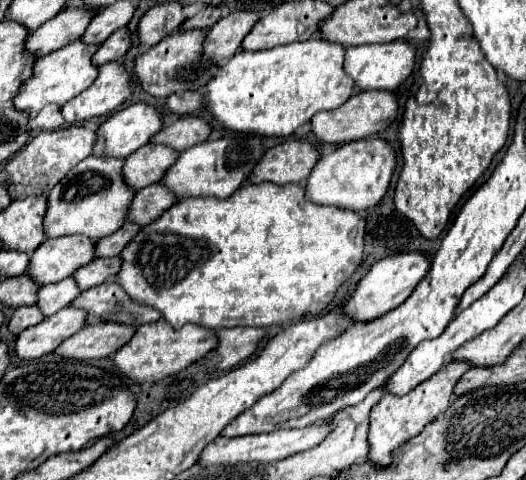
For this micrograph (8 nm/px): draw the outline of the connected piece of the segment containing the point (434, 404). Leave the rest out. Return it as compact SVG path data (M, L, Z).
M452 360L450 364L442 366L432 378L424 380L414 390L410 390L406 396L390 396L390 392L384 394L384 398L370 412L368 460L372 460L374 464L390 464L392 450L396 450L400 444L404 444L406 440L420 434L428 422L432 422L438 414L442 414L450 406L450 398L454 394L454 384L468 370L470 370L470 364L466 364L462 360Z

